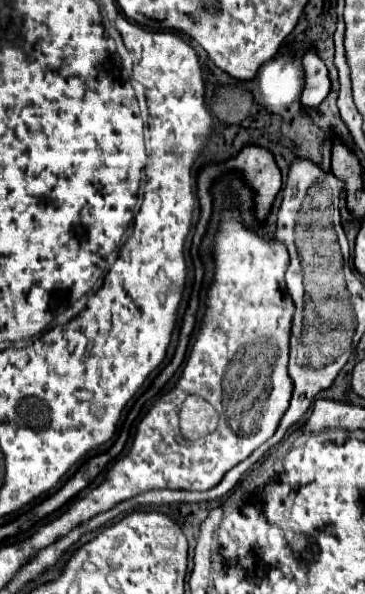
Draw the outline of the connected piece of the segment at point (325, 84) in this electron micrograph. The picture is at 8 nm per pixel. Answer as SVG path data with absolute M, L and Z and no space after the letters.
M313 49L305 53L303 67L305 67L305 87L303 87L299 103L303 109L315 109L327 97L331 89L331 81L327 77L327 67L315 55Z

